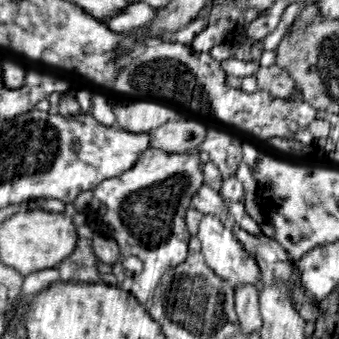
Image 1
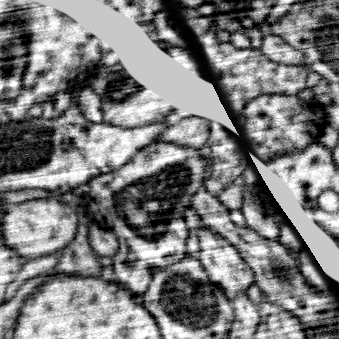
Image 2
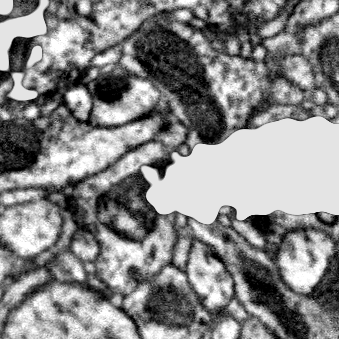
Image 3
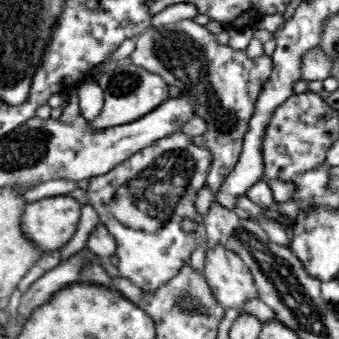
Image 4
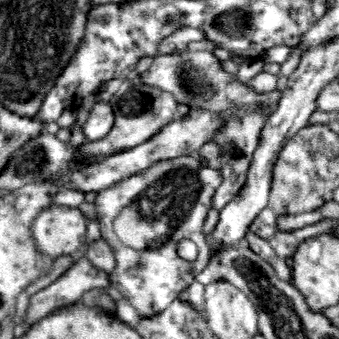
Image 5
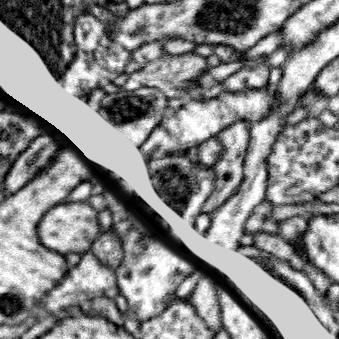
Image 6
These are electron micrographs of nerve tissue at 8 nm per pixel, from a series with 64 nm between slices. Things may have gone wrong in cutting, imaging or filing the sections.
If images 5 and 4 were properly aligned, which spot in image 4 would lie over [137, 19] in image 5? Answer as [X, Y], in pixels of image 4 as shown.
[120, 0]

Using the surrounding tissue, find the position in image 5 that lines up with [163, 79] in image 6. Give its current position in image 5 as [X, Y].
[175, 77]

